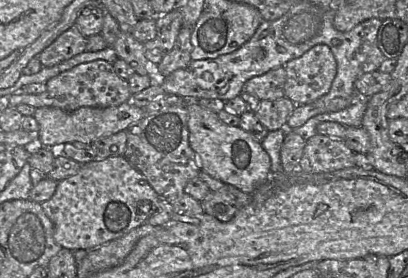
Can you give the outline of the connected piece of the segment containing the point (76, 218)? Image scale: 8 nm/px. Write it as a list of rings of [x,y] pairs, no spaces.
[[[112,156],[82,164],[75,175],[58,182],[54,195],[42,202],[41,206],[53,223],[55,242],[63,248],[75,251],[99,247],[142,225],[149,216],[149,208],[158,208],[158,201],[159,196],[147,179],[124,156]]]

